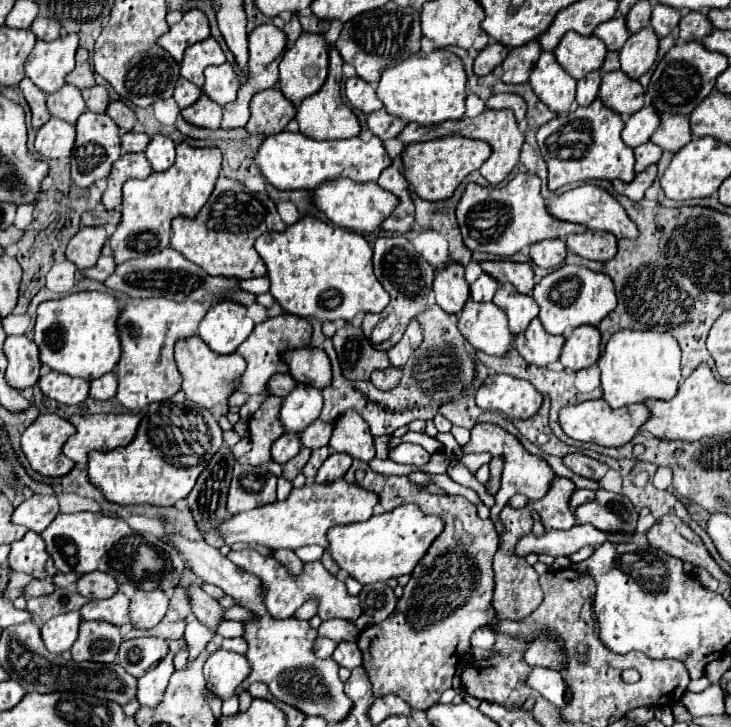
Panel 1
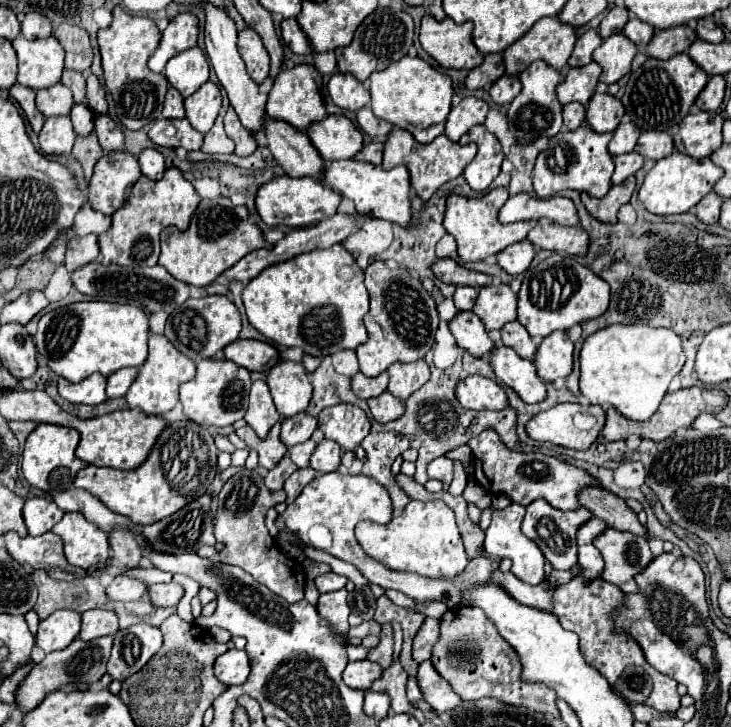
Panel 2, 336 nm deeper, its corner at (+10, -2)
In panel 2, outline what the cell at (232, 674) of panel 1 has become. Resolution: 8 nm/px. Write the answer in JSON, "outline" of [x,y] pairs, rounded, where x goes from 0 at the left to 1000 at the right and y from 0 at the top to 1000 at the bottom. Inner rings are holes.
{"outline":[[[312,894],[309,900],[295,905],[293,927],[309,944],[331,941],[339,933],[339,927],[342,927],[339,900],[334,894]]]}

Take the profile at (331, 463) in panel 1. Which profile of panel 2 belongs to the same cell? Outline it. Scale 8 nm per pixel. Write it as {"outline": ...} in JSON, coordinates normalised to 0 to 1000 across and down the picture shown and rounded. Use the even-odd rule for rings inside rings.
{"outline":[[[443,602],[427,624],[424,644],[438,652],[446,652],[446,649],[457,649],[462,641],[465,641],[465,613]]]}

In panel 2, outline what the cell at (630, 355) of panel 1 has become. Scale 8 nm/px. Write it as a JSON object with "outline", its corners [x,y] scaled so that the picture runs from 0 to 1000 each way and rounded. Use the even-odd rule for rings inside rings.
{"outline":[[[837,446],[807,459],[799,468],[799,476],[793,484],[793,539],[804,545],[810,556],[840,558],[854,575],[862,575],[870,580],[886,578],[900,564],[908,542],[914,539],[917,523],[933,509],[936,498],[938,498],[938,490],[933,484],[930,462],[922,459],[917,451],[892,451],[881,446],[870,446],[870,448]]]}

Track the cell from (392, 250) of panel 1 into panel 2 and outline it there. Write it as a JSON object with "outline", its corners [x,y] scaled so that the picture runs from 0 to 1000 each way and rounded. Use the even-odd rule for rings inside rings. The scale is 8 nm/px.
{"outline":[[[514,358],[501,371],[501,399],[506,404],[506,429],[498,435],[503,454],[503,470],[487,479],[492,512],[512,520],[531,509],[539,498],[566,498],[583,490],[594,476],[594,459],[599,454],[599,429],[594,413],[585,407],[575,385],[564,385],[553,369],[531,369]]]}

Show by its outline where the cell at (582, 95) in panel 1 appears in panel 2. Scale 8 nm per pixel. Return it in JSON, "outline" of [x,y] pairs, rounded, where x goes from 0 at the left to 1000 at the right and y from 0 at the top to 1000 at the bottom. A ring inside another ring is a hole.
{"outline":[[[780,140],[772,146],[772,176],[788,179],[799,168],[799,146],[791,140]]]}

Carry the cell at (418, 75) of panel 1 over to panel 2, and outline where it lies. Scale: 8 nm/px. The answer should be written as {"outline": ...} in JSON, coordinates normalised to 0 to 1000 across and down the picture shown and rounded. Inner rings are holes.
{"outline":[[[553,77],[550,83],[534,88],[528,96],[512,99],[501,118],[509,132],[509,154],[539,173],[558,179],[575,198],[585,198],[607,182],[607,168],[616,154],[621,129],[618,110],[616,105],[594,96],[577,80]]]}

